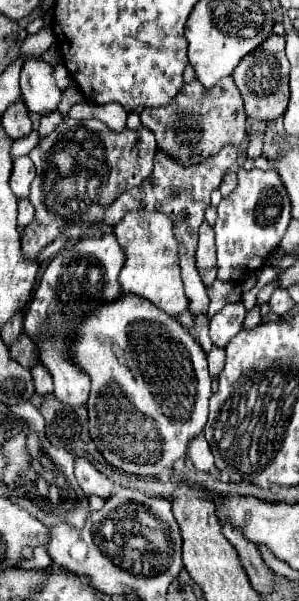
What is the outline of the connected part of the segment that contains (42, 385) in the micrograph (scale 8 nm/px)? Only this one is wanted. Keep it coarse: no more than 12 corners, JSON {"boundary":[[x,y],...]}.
{"boundary":[[41,362],[31,368],[35,392],[53,390],[51,372]]}

